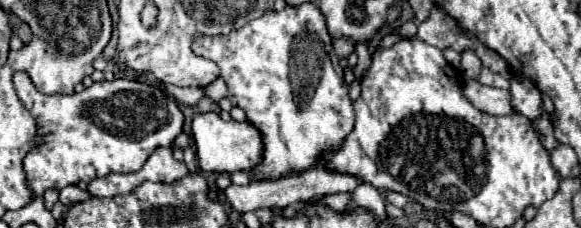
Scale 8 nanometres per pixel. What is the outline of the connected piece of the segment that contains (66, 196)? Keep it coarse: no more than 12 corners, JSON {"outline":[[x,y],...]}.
{"outline":[[65,186],[59,194],[65,206],[91,198],[77,186]]}

